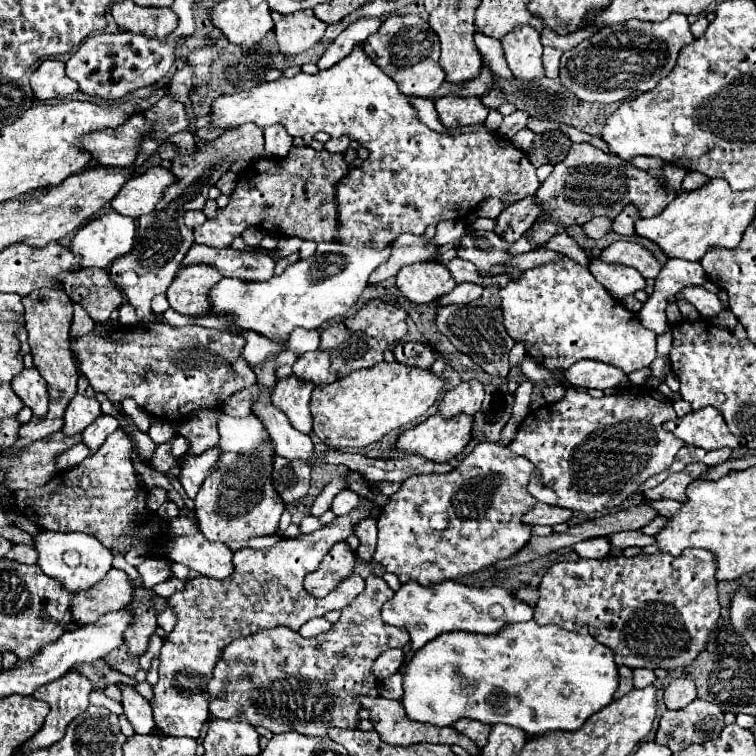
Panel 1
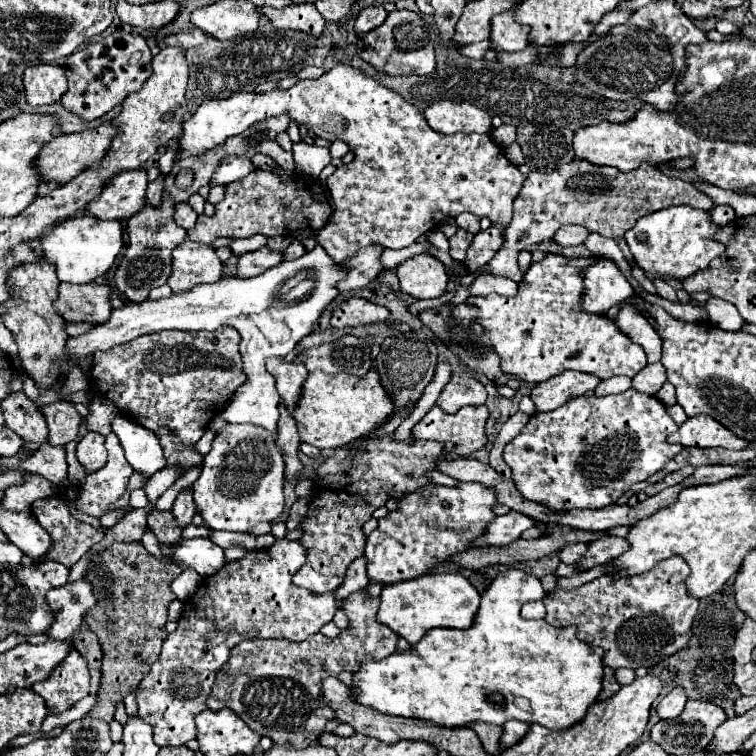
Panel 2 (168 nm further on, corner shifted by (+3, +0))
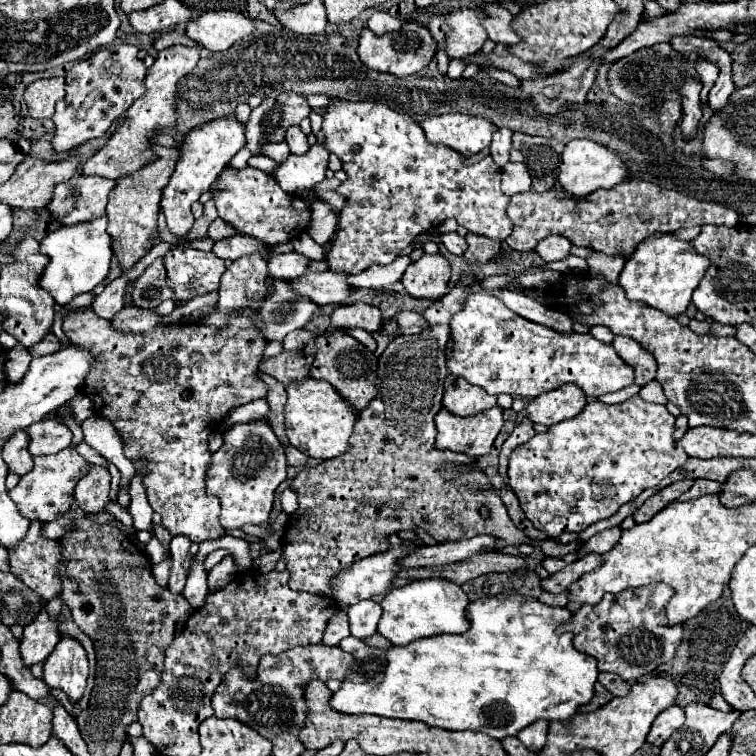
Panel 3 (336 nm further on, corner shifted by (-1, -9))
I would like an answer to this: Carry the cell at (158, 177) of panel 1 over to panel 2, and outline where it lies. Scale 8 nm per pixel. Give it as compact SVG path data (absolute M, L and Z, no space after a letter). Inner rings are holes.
M144 169L124 171L106 183L102 195L88 205L88 211L98 219L128 219L146 205L146 187Z

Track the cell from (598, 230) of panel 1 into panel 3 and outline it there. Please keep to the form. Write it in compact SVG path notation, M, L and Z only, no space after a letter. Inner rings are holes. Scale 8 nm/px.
M550 236L544 238L542 242L538 242L538 246L534 248L534 252L544 260L544 262L554 262L554 260L562 260L568 256L572 244L570 240L562 238L562 236Z

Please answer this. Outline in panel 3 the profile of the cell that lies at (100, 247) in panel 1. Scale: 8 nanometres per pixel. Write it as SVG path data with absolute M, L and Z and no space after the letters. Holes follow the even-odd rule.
M102 216L98 220L80 222L74 226L60 226L58 230L44 236L40 242L40 252L50 258L44 266L38 286L46 290L56 304L64 306L74 296L94 290L106 276L112 260L112 238L106 234L108 220Z

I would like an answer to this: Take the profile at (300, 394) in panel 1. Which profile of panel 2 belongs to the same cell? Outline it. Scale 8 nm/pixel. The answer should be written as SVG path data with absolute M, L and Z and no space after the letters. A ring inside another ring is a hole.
M268 359L266 369L276 379L276 389L280 393L284 407L290 413L294 413L302 395L302 385L306 383L308 377L306 367L302 363L284 363L282 359Z

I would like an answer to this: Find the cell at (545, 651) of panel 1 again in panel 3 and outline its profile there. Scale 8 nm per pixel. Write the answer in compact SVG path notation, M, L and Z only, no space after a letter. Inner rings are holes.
M512 592L510 594L502 594L502 596L492 596L492 598L480 598L476 602L472 602L468 606L468 618L470 618L470 630L466 634L456 634L456 636L432 636L432 638L418 638L406 646L390 646L388 650L384 648L374 648L364 644L364 640L358 640L354 636L348 636L346 642L340 642L342 650L350 652L354 656L354 666L352 670L346 674L346 678L342 680L342 686L338 692L332 694L330 698L330 708L342 714L376 714L376 716L386 716L386 718L402 718L402 720L418 720L424 722L428 726L438 726L438 728L446 728L446 730L474 730L474 732L484 732L496 740L508 738L508 736L516 736L522 728L530 726L536 720L560 720L566 722L568 718L572 718L572 714L578 712L578 706L588 704L592 694L594 694L594 684L596 684L596 676L598 676L598 666L596 666L596 658L578 652L572 646L572 634L558 634L556 628L558 624L552 624L552 616L572 616L572 612L568 608L552 608L552 606L544 606L538 600L526 600L524 596Z

